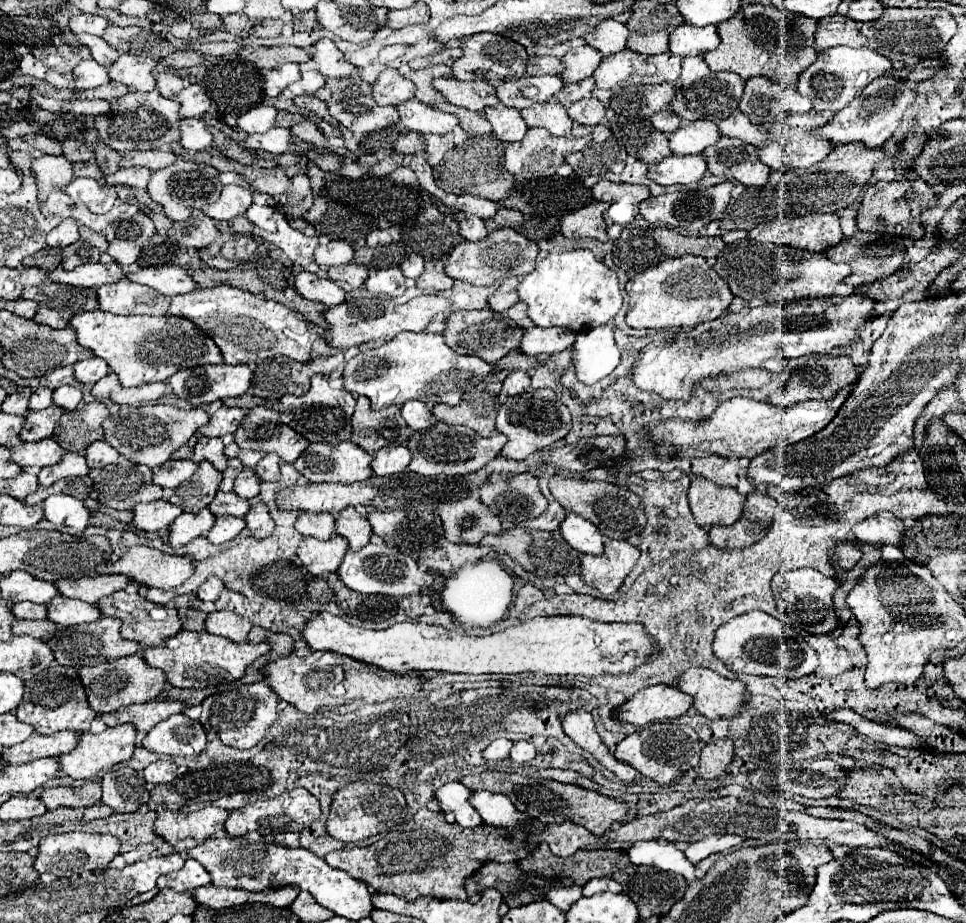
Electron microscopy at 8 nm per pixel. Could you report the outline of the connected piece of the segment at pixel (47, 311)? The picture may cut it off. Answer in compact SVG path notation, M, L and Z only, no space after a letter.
M42 282L40 286L26 288L22 298L38 302L34 322L50 328L66 328L74 314L94 310L98 306L96 292L92 288L78 290L74 286L62 286L54 282Z

